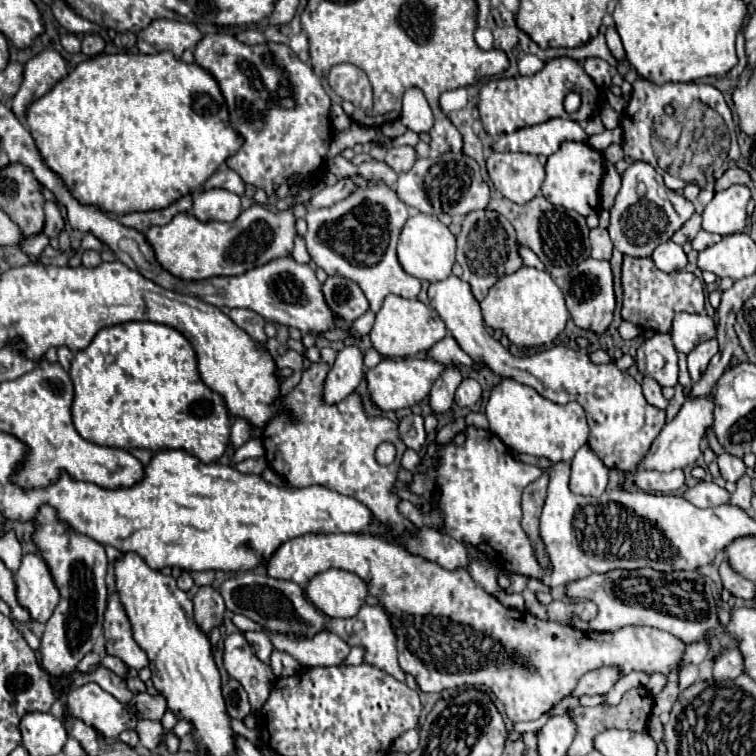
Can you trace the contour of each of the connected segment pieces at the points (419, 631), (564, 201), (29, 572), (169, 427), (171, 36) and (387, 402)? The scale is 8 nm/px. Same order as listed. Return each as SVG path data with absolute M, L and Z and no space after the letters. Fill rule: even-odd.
M300 536L282 544L274 554L274 560L266 564L268 576L282 578L306 586L310 578L326 568L340 568L360 576L368 584L370 596L378 598L380 608L388 614L392 630L396 634L396 648L400 668L412 674L422 692L442 692L450 688L486 688L492 698L504 704L504 712L512 722L528 722L540 718L564 696L568 696L580 676L604 666L618 668L620 676L640 670L646 674L662 672L670 674L682 666L686 644L670 632L650 626L626 626L616 632L580 632L570 626L544 622L530 612L520 612L502 606L494 596L480 588L466 570L444 570L438 564L430 564L418 556L412 556L398 544L384 542L376 536Z
M566 142L546 162L546 180L542 184L542 194L546 200L550 200L556 206L564 206L566 210L574 210L582 216L590 216L596 214L600 204L598 188L602 176L604 176L604 158L598 150L594 150L590 144Z
M26 554L22 558L20 568L14 572L14 582L18 604L30 612L32 620L46 624L60 600L60 594L40 554Z
M126 322L102 328L88 348L74 354L70 378L74 387L72 421L78 434L88 442L124 450L186 450L204 464L216 462L228 446L230 418L226 402L200 380L192 344L170 326Z
M160 18L160 20L154 20L142 32L138 32L138 48L144 54L170 50L176 58L180 58L184 50L196 48L202 36L204 34L194 24Z
M402 358L402 360L382 360L376 368L366 370L368 394L376 408L382 412L410 408L422 398L428 396L434 380L442 374L444 366L434 360L418 360L418 358Z

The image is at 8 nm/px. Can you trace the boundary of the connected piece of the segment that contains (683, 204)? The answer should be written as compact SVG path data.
M632 162L626 172L622 174L622 188L616 196L616 202L610 210L610 226L608 226L608 232L610 232L610 238L612 238L612 244L614 248L618 248L622 254L626 256L650 256L654 252L654 248L662 242L666 242L678 228L682 228L682 224L694 214L694 206L688 198L684 198L682 194L676 194L672 190L668 190L664 184L662 184L662 178L658 176L658 172L646 164L646 162Z

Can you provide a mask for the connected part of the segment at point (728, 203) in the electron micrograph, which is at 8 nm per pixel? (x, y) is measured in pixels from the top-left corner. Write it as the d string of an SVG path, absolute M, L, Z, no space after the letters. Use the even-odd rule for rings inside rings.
M732 186L724 192L716 192L712 202L702 212L702 228L720 236L742 232L748 218L748 200L750 190L746 186Z

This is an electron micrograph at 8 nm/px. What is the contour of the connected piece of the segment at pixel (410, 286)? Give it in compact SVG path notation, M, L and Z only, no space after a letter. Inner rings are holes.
M370 182L366 190L356 188L354 194L330 208L308 212L308 254L328 276L342 276L356 282L366 294L370 310L378 312L388 294L416 298L420 292L420 280L406 274L396 258L396 242L406 218L408 208L398 196L382 182Z

